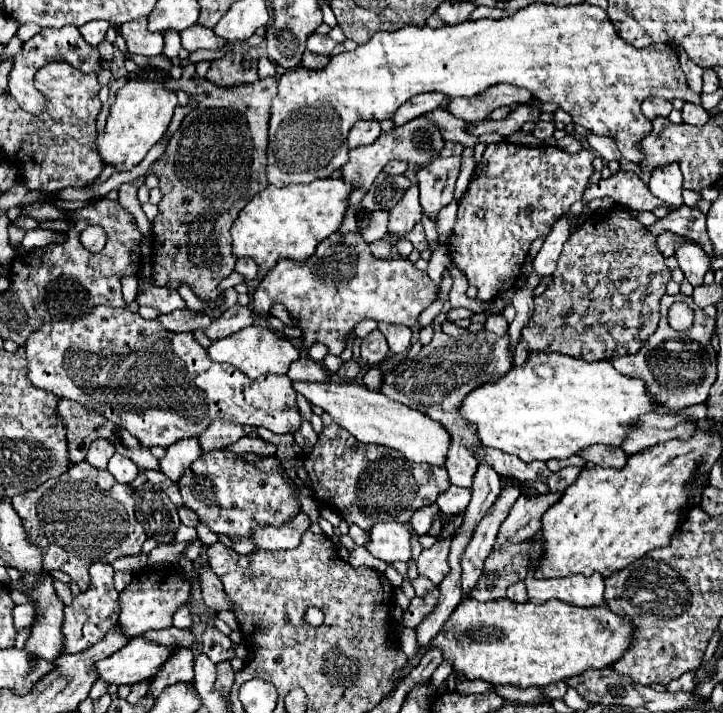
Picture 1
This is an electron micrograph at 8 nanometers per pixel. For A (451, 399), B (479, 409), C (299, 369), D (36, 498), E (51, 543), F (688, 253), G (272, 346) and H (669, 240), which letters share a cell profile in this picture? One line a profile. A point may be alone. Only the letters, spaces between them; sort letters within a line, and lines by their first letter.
A
B
C
D E
F
G
H

